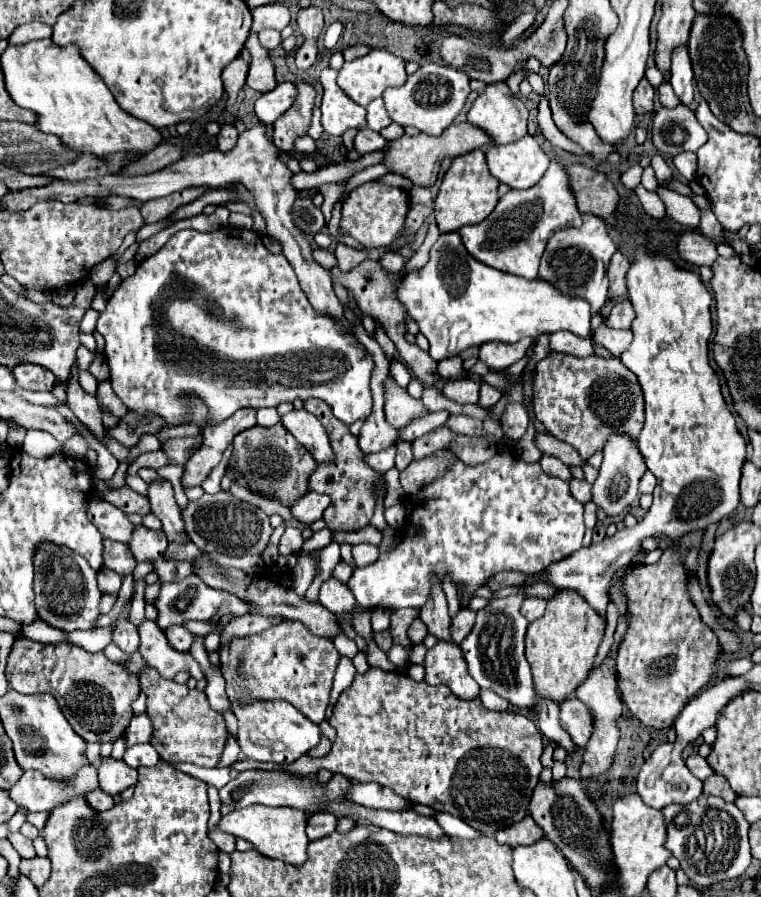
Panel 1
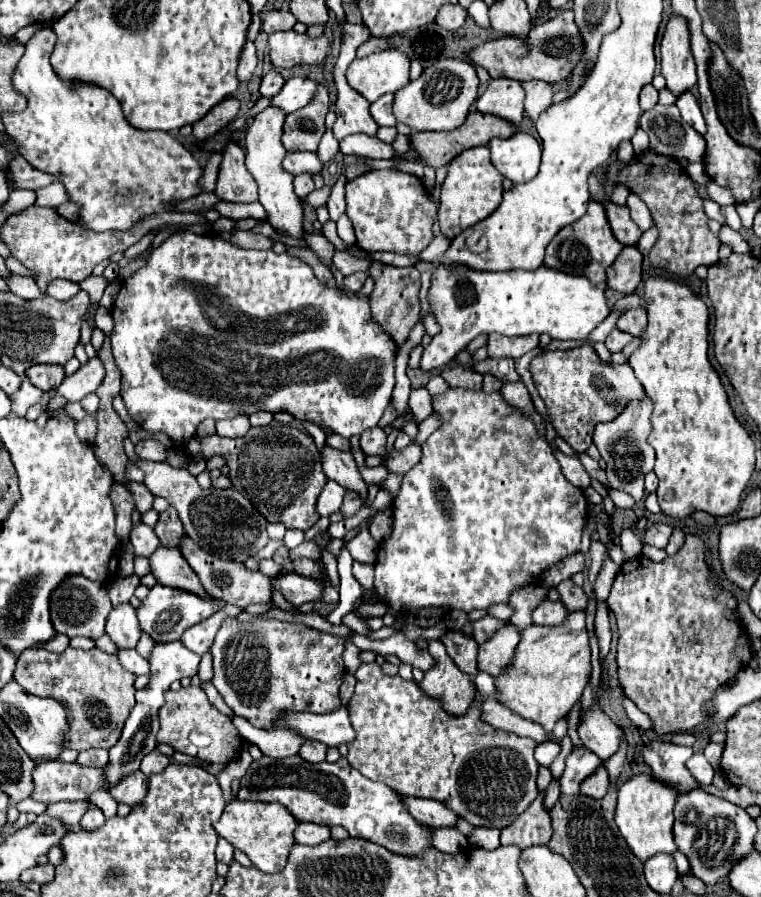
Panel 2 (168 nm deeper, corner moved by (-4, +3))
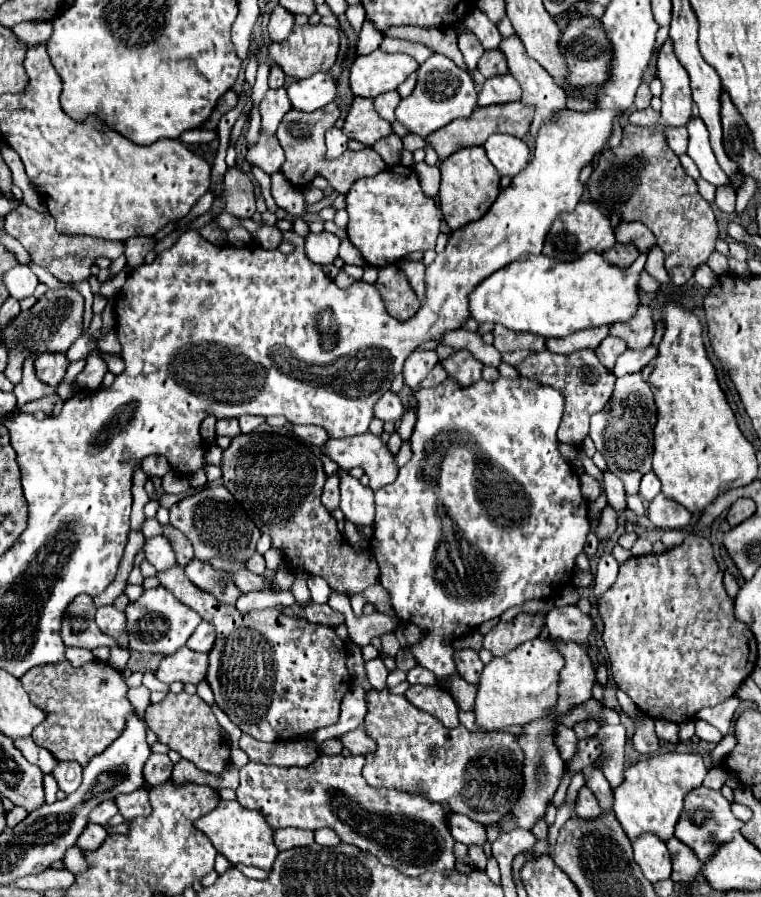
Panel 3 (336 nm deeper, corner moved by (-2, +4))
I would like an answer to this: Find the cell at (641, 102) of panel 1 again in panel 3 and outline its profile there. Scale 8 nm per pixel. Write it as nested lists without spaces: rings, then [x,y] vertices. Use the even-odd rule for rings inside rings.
[[[641,83],[639,85],[639,89],[637,89],[637,97],[635,97],[635,107],[637,109],[645,109],[645,107],[649,107],[649,103],[651,103],[651,91],[649,91],[649,85],[647,83]]]

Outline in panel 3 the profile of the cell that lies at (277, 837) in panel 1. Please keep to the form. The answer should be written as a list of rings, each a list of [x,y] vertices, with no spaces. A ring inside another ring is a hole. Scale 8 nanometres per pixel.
[[[219,801],[217,807],[197,819],[193,823],[207,839],[211,839],[213,847],[231,863],[255,865],[259,869],[271,871],[273,861],[277,857],[277,847],[273,847],[273,829],[267,825],[265,817],[259,811],[245,811],[237,801]]]

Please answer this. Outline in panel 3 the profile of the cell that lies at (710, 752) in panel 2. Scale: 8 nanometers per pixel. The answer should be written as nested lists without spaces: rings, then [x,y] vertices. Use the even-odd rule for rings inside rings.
[[[729,733],[727,737],[723,737],[723,739],[715,745],[715,749],[713,749],[713,753],[711,753],[711,761],[713,761],[713,763],[717,763],[719,759],[727,757],[727,755],[733,751],[735,743],[737,743],[737,739],[735,739],[735,735],[733,735],[733,733]]]

